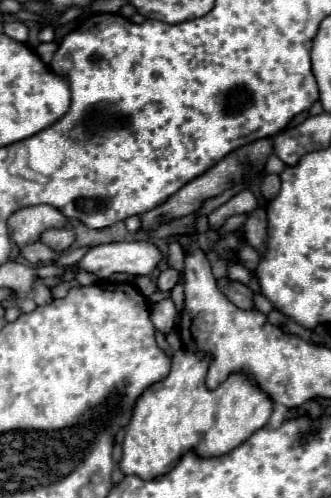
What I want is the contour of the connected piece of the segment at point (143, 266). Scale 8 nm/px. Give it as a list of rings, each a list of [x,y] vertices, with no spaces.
[[[110,242],[90,248],[80,260],[80,268],[94,272],[98,278],[108,278],[114,272],[140,276],[150,274],[160,260],[162,252],[152,242]]]

